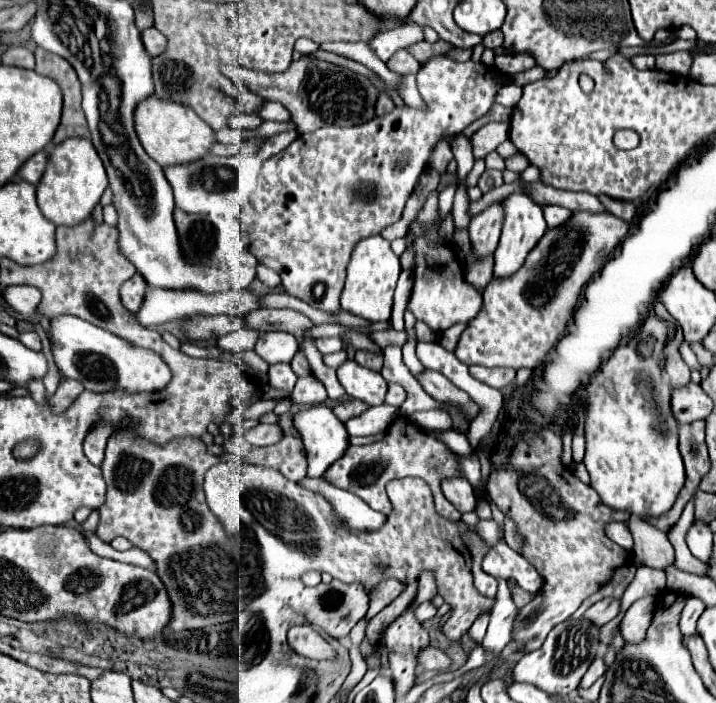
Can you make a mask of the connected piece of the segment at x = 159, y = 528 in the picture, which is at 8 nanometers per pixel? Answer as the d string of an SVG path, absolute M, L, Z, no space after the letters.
M115 432L105 448L101 462L103 478L107 482L107 496L99 508L101 520L95 534L103 542L111 542L117 536L127 538L139 550L147 552L157 566L157 576L167 586L171 600L171 630L199 630L205 626L229 622L237 616L237 568L241 560L239 542L225 532L219 518L209 510L203 494L203 474L217 464L217 456L207 454L207 446L199 438L175 438L163 446L157 446L135 432Z

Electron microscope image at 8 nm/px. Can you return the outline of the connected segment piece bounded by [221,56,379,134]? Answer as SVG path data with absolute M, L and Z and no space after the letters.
M303 56L291 62L291 66L281 74L257 72L239 64L221 66L221 72L231 78L235 86L245 86L265 100L281 102L291 112L291 120L301 134L323 126L355 126L375 118L375 100L379 92L369 84L369 80L365 80L361 74L317 60L313 56Z

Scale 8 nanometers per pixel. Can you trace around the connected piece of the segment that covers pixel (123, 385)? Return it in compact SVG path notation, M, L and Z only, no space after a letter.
M75 316L55 318L51 322L51 334L53 334L51 352L57 368L67 378L79 380L85 386L85 390L97 394L115 390L127 394L139 394L139 392L163 390L171 382L171 370L157 352L129 344L127 340Z

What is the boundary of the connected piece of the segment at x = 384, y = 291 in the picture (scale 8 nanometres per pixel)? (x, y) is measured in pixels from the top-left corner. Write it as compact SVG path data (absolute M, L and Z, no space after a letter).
M381 236L363 238L351 254L351 262L347 266L347 278L341 292L341 308L361 316L369 322L385 322L391 318L391 306L393 306L393 290L399 278L401 266L399 258L393 254L389 240Z

